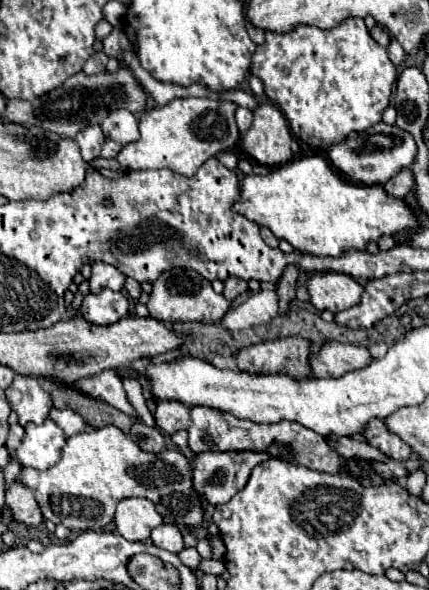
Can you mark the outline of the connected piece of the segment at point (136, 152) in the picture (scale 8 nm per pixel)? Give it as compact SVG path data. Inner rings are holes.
M187 97L173 99L165 107L145 111L139 119L139 141L125 145L117 155L117 161L125 171L167 167L183 177L193 177L209 157L215 157L219 151L233 149L239 141L235 109L237 105L225 99Z

